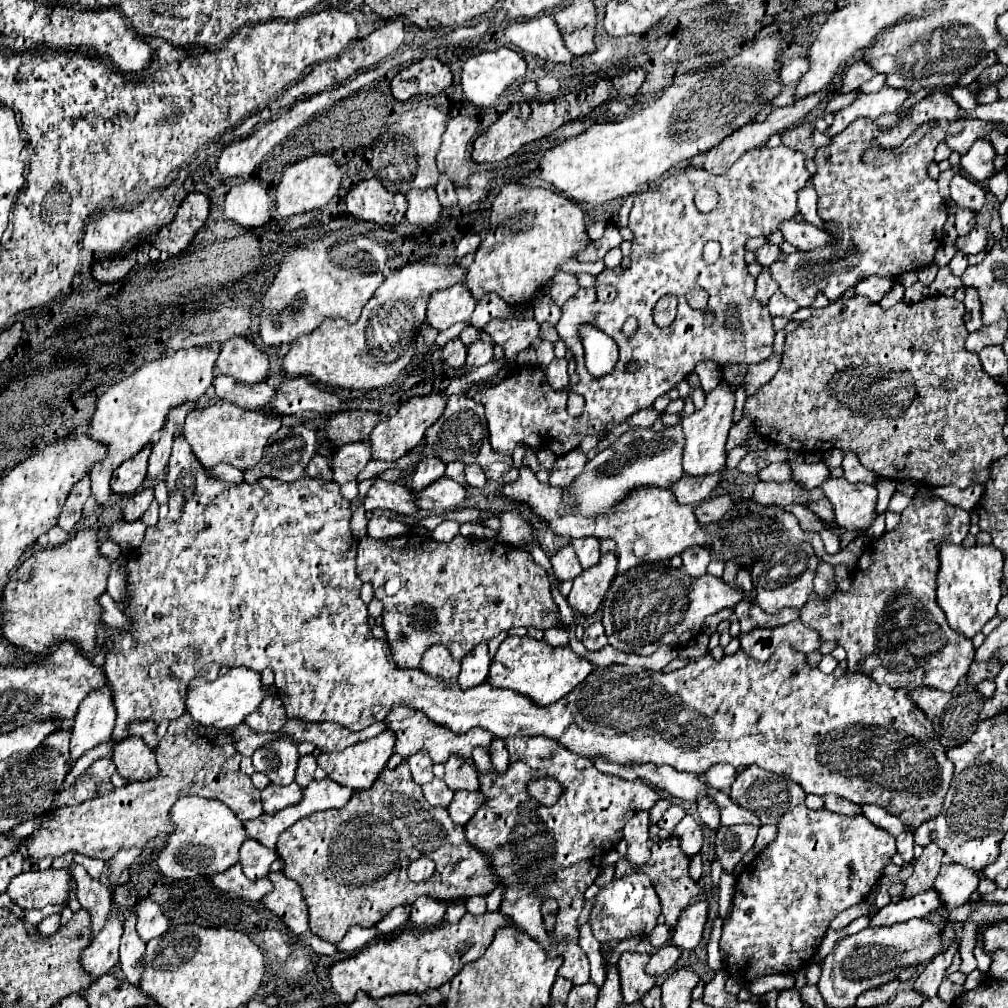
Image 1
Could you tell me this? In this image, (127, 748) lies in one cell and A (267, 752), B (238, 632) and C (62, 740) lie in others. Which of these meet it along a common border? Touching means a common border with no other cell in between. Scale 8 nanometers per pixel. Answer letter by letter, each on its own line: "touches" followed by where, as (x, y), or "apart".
A: apart
B: touches (121, 739)
C: apart

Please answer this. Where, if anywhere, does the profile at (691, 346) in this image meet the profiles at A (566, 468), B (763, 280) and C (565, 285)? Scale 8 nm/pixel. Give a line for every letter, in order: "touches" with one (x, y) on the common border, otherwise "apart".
A: touches (566, 452)
B: touches (754, 295)
C: touches (572, 296)

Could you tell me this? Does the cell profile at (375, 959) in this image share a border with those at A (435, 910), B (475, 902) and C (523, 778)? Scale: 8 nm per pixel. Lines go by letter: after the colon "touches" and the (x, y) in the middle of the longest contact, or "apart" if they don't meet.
A: touches (425, 929)
B: touches (476, 915)
C: touches (506, 916)

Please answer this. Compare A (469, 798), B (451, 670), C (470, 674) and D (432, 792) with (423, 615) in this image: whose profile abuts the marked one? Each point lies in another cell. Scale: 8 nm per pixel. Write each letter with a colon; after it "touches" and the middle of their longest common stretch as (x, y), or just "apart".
A: apart
B: touches (442, 645)
C: touches (472, 649)
D: apart

